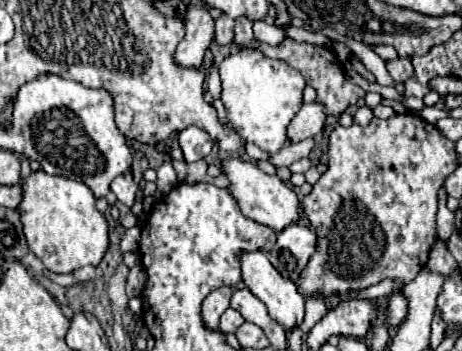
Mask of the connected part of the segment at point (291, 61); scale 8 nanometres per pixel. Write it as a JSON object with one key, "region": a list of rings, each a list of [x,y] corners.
{"region":[[[239,17],[239,19],[235,21],[235,39],[233,39],[233,43],[245,45],[245,47],[255,47],[255,49],[263,51],[267,57],[271,57],[271,59],[281,59],[281,61],[285,61],[287,65],[291,65],[293,69],[297,69],[297,71],[305,77],[307,85],[311,85],[311,87],[317,89],[317,101],[327,107],[327,113],[329,113],[329,115],[341,115],[349,105],[355,105],[359,97],[365,97],[365,91],[363,91],[361,87],[353,85],[353,83],[345,77],[345,73],[343,73],[343,69],[341,69],[341,65],[339,65],[339,61],[337,61],[337,57],[333,55],[331,49],[315,47],[315,45],[309,45],[309,43],[297,43],[297,41],[293,41],[293,39],[285,39],[281,45],[269,47],[269,45],[259,43],[259,41],[253,39],[251,21],[249,21],[247,17]]]}

